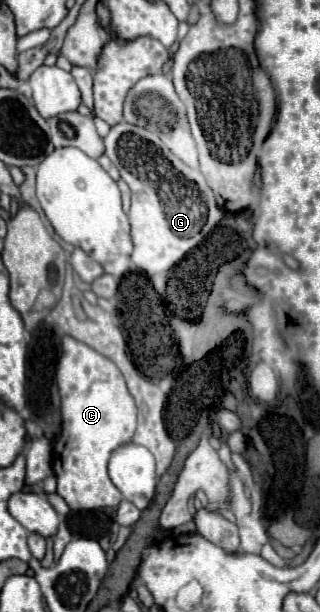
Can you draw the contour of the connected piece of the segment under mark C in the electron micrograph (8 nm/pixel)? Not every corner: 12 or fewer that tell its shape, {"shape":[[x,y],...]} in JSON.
{"shape":[[64,335],[62,469],[74,511],[140,517],[106,473],[136,429],[120,369]]}

